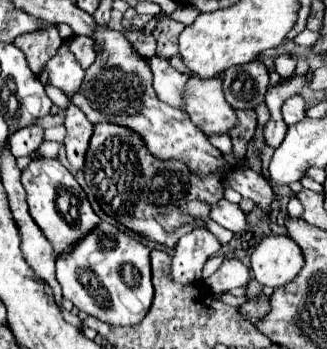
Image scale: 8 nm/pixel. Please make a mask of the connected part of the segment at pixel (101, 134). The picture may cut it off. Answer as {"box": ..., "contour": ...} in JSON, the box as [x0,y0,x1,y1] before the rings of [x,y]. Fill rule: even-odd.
{"box":[84,124,224,248],"contour":[[[106,124],[94,126],[90,148],[86,154],[84,176],[98,204],[108,216],[112,216],[124,228],[142,234],[146,240],[166,244],[168,248],[174,248],[176,242],[194,228],[194,224],[164,232],[164,226],[158,224],[156,216],[176,210],[190,200],[216,204],[224,192],[222,178],[218,178],[216,174],[202,178],[190,174],[190,170],[186,170],[182,162],[158,162],[156,158],[150,158],[150,154],[146,154],[146,146],[138,142],[136,134],[130,134],[130,130],[122,130],[122,126]]]}

